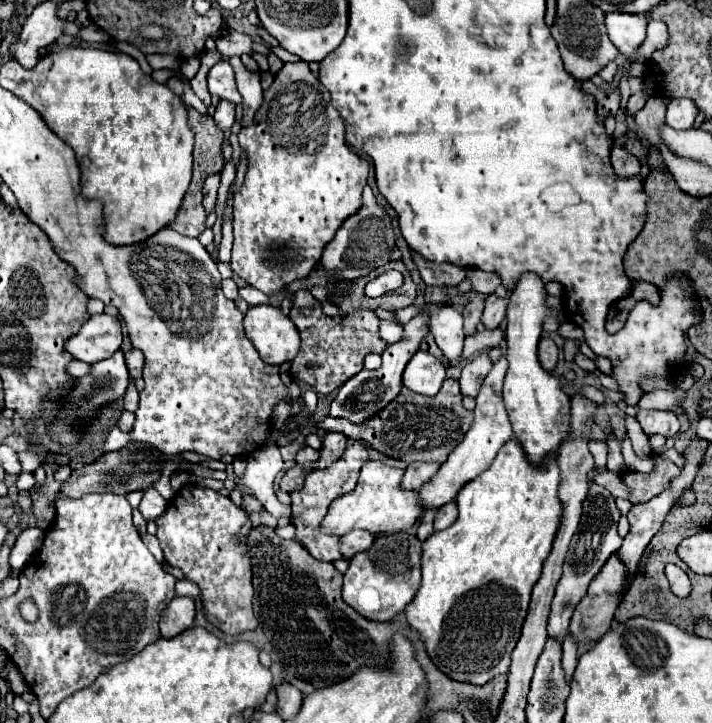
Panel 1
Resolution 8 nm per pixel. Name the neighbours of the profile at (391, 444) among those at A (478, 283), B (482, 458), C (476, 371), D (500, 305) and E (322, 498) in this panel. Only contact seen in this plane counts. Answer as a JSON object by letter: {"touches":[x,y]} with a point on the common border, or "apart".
{"A":"apart","B":{"touches":[462,439]},"C":{"touches":[460,387]},"D":"apart","E":{"touches":[357,439]}}

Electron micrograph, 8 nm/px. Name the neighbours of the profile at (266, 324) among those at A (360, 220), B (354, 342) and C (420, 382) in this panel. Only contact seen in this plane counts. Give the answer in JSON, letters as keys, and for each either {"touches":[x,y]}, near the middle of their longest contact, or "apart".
{"A":"apart","B":{"touches":[299,335]},"C":"apart"}

